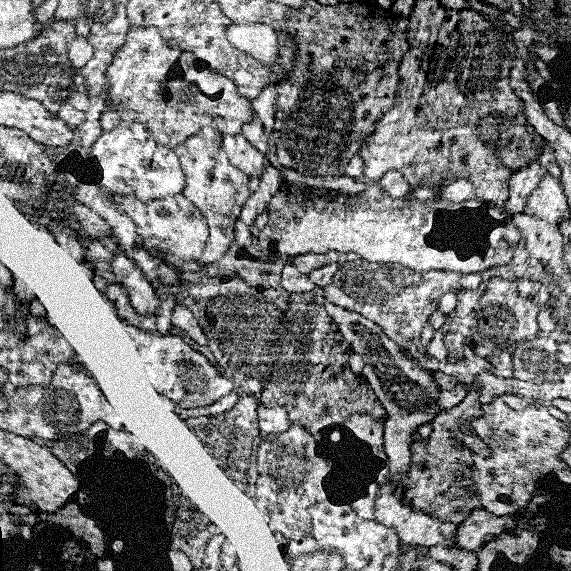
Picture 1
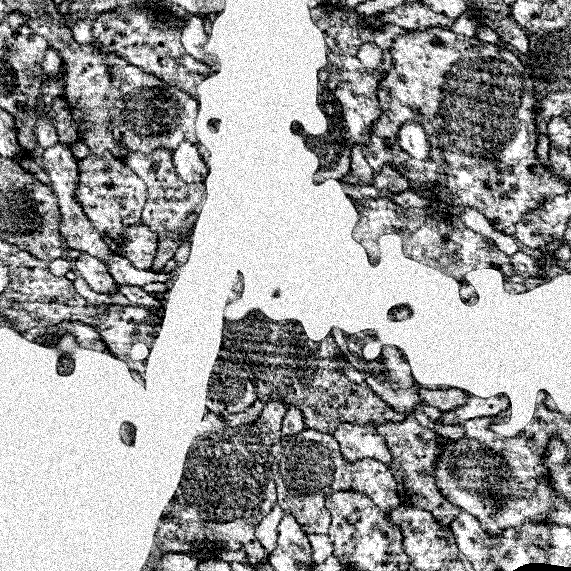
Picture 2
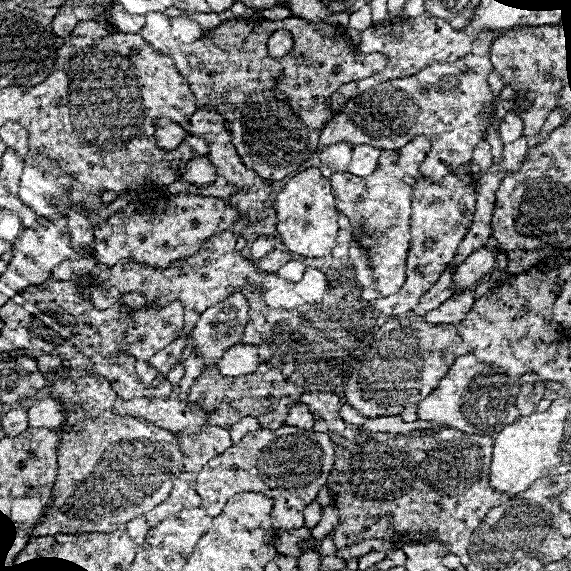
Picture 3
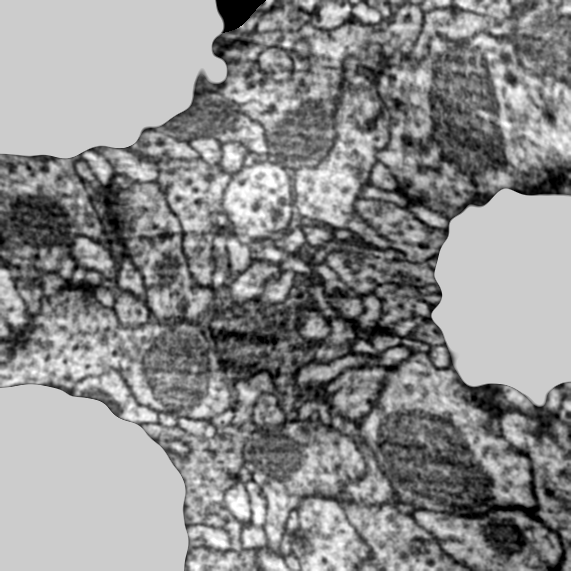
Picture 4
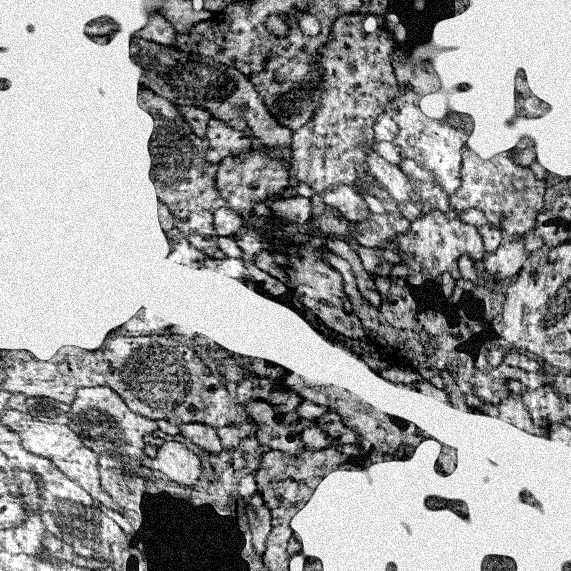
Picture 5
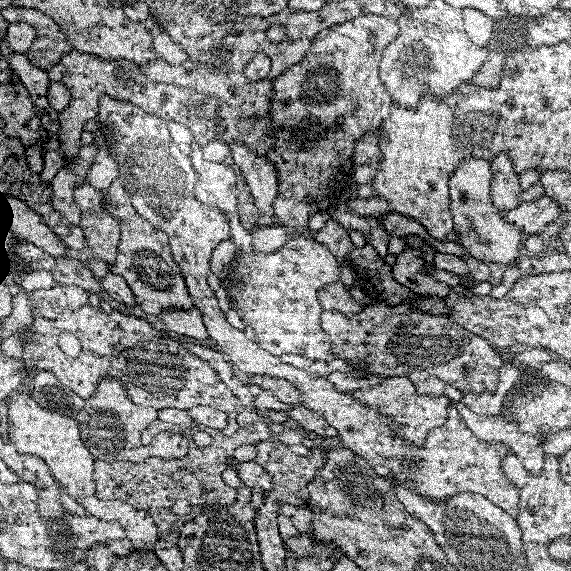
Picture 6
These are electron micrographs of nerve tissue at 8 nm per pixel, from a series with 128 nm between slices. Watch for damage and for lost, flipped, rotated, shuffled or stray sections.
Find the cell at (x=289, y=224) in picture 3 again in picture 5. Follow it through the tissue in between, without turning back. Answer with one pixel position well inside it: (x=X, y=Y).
(x=252, y=178)

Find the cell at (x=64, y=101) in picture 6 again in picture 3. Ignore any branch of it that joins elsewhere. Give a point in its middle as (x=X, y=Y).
(x=511, y=128)

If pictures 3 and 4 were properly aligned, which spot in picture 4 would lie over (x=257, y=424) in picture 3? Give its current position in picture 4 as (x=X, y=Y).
(x=303, y=409)

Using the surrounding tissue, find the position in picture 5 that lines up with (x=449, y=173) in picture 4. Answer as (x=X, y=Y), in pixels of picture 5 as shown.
(x=450, y=133)

